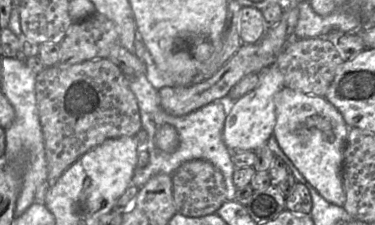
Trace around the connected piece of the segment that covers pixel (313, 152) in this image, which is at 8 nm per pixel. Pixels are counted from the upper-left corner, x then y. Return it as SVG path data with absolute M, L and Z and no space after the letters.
M283 88L275 95L276 123L273 135L293 164L329 203L343 207L343 154L349 127L342 114L324 96Z

